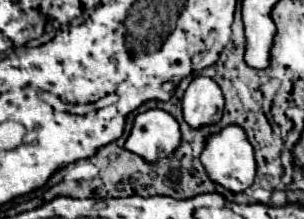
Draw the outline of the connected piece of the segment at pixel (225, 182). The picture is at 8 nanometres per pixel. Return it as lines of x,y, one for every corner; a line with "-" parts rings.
228,124
224,126
220,132
210,134
206,138
204,150
200,154
200,162
204,166
204,170
208,172
208,176
222,184
226,190
230,192
242,192
248,186
252,186
254,182
254,174
256,174
256,160
254,160
254,148
246,138
246,132
238,126
238,124

